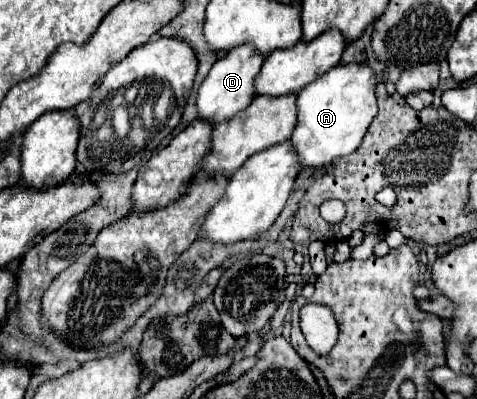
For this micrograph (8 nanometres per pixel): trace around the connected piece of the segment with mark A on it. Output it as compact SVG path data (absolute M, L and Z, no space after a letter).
M337 64L297 94L297 126L293 130L293 146L303 168L319 168L331 164L337 156L355 152L377 116L377 74L367 64Z

